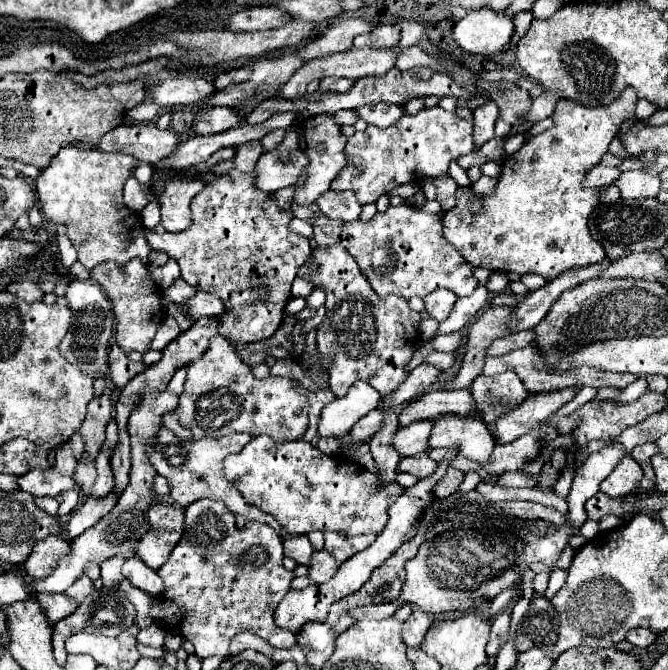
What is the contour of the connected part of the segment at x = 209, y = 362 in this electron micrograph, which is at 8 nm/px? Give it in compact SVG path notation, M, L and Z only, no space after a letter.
M214 336L204 356L190 362L186 370L188 376L178 408L162 416L164 426L172 424L172 416L176 416L178 422L192 432L192 438L222 438L228 434L246 432L250 436L268 434L280 442L300 440L308 430L308 394L304 394L292 378L254 378L250 368L234 354L230 342L222 336Z

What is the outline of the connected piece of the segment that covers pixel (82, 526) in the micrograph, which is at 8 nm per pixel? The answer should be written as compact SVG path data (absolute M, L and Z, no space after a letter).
M108 494L108 498L100 498L100 502L96 502L96 498L88 498L78 510L72 512L72 518L68 522L68 538L74 540L78 538L84 530L92 528L98 524L100 518L104 518L116 504L116 498L112 498L112 494Z

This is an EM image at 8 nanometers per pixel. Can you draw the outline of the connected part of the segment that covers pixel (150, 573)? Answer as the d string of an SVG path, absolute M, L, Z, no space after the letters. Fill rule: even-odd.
M128 558L122 566L122 572L126 576L126 580L130 580L136 588L152 594L152 596L158 596L164 592L164 584L162 584L162 578L158 576L158 572L154 572L152 568L148 568L140 558Z

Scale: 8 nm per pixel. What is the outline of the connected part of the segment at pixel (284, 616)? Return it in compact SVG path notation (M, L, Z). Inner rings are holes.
M450 448L446 460L442 460L442 462L438 464L438 470L436 470L432 476L428 476L428 478L424 478L424 480L418 480L416 486L408 488L408 490L388 508L388 516L390 516L390 518L388 518L388 524L386 524L386 528L378 534L378 538L374 540L374 544L370 544L370 546L368 546L366 550L362 550L362 552L356 552L356 554L354 554L352 558L348 558L346 562L342 562L338 574L334 574L334 578L330 578L330 580L324 582L324 584L310 584L310 586L304 588L304 590L290 590L290 592L282 598L280 606L278 606L276 612L274 612L274 622L276 622L276 626L288 628L288 630L292 630L294 634L298 634L306 622L324 620L326 614L328 614L328 610L330 610L330 606L332 606L336 600L342 600L344 596L350 596L350 594L354 594L356 590L360 590L360 588L368 582L370 574L372 574L378 566L382 566L404 542L408 542L408 540L416 534L416 518L422 514L424 506L428 506L428 502L432 502L432 486L444 476L444 470L448 468L450 458L454 458L454 456L456 456L456 450Z

